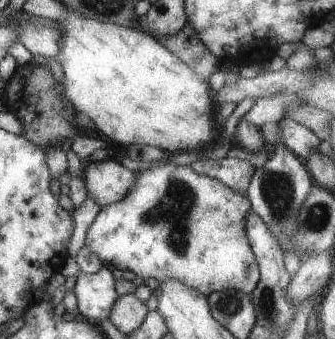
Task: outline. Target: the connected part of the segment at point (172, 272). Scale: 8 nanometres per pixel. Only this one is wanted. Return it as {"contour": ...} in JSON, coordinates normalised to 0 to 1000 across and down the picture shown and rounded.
{"contour":[[[469,481],[469,487],[451,487],[445,499],[421,499],[421,504],[409,507],[409,534],[400,534],[394,558],[385,558],[385,569],[367,581],[364,593],[310,608],[296,622],[284,652],[278,652],[278,664],[266,670],[254,726],[272,746],[296,752],[296,764],[307,770],[316,788],[337,782],[355,796],[394,799],[427,826],[457,820],[472,835],[481,835],[481,829],[528,823],[528,829],[540,829],[567,853],[582,853],[615,873],[630,870],[636,861],[672,855],[707,855],[710,861],[749,867],[776,820],[773,782],[767,782],[767,764],[761,764],[761,752],[749,737],[731,681],[731,640],[749,622],[749,599],[743,599],[734,569],[707,569],[707,563],[678,555],[678,546],[660,543],[648,528],[630,528],[630,522],[612,522],[612,516],[588,516],[561,484],[540,490],[522,487],[522,481]]]}

